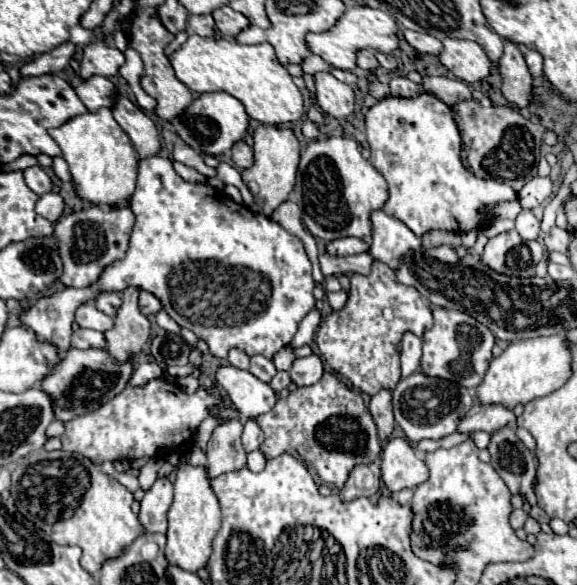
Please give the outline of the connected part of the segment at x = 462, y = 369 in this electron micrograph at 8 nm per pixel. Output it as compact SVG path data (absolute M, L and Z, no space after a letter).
M433 310L435 324L427 334L423 334L423 358L421 358L421 370L425 374L445 378L451 382L457 382L465 388L479 386L489 362L491 362L491 348L495 344L495 338L487 326L483 326L479 320L471 318L465 312L457 310Z

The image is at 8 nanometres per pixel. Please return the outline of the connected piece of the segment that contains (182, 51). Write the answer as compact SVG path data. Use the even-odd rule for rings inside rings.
M189 34L187 42L171 56L177 78L199 94L203 92L227 92L243 102L249 118L261 124L283 124L295 122L303 116L303 94L293 84L287 68L277 60L271 44L247 46L239 44L233 38L201 38Z

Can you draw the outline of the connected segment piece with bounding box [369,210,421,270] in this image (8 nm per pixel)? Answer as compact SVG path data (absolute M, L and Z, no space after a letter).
M383 210L373 212L371 222L373 222L373 242L369 254L385 262L389 268L393 270L399 268L401 258L407 252L421 248L421 240L415 234L411 234L411 230L403 222L387 216Z

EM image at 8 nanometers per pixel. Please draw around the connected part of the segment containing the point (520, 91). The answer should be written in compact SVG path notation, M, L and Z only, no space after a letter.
M505 42L505 52L497 60L497 66L503 80L501 92L509 102L509 106L515 110L529 106L533 102L533 92L531 92L533 76L529 74L529 68L525 64L521 50L515 44Z

